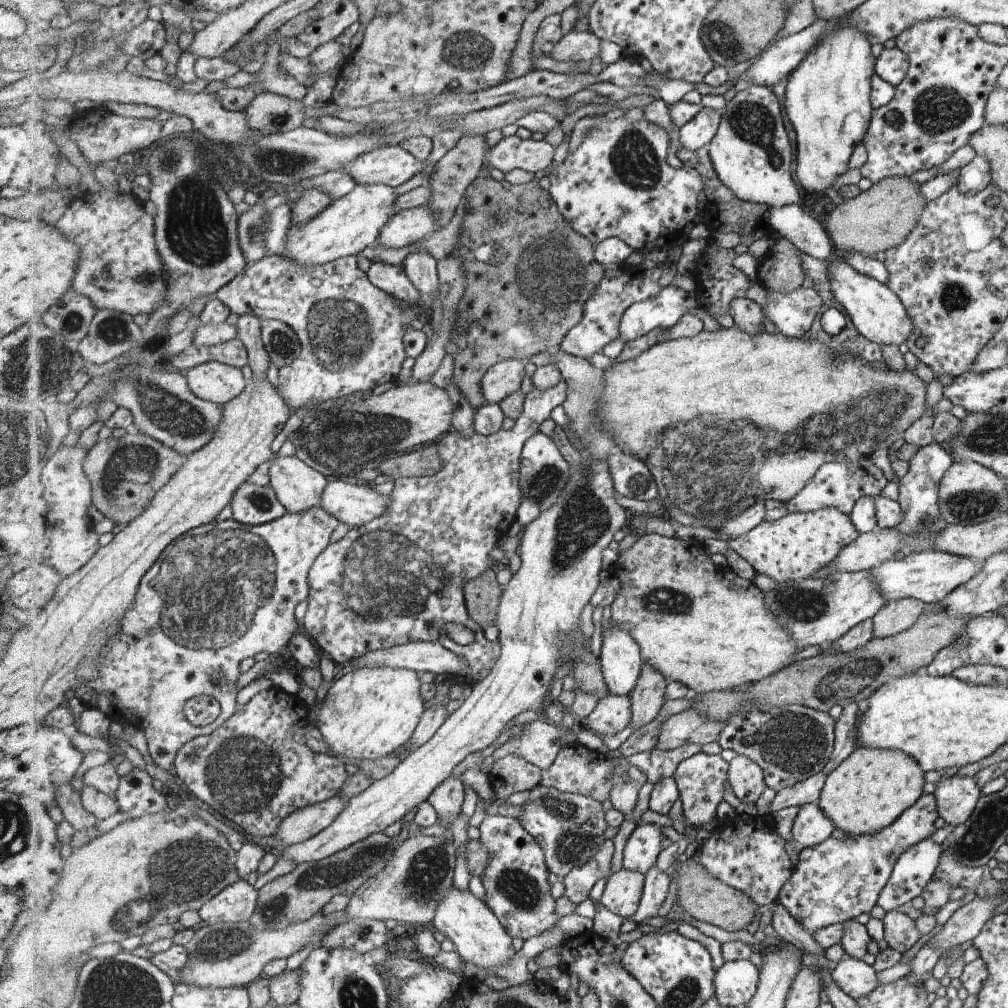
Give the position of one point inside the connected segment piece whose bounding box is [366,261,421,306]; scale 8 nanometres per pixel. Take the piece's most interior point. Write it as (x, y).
(393, 279)

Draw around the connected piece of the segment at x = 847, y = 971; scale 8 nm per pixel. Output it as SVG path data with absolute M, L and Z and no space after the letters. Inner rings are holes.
M859 958L840 960L832 970L832 977L841 990L857 1000L869 996L877 988L873 966Z

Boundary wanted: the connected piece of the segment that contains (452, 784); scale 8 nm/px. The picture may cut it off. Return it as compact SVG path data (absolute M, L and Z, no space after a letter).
M449 776L445 782L441 782L437 786L428 801L435 806L441 822L450 824L457 816L461 815L463 796L465 796L465 784L463 784L461 776L459 778Z

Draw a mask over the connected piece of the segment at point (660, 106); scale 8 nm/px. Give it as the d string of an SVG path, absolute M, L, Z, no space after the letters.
M653 100L648 105L642 108L643 117L661 128L667 130L669 134L669 150L667 150L667 162L671 166L681 168L684 166L683 162L677 156L678 147L681 145L679 128L672 122L668 107L661 100Z

